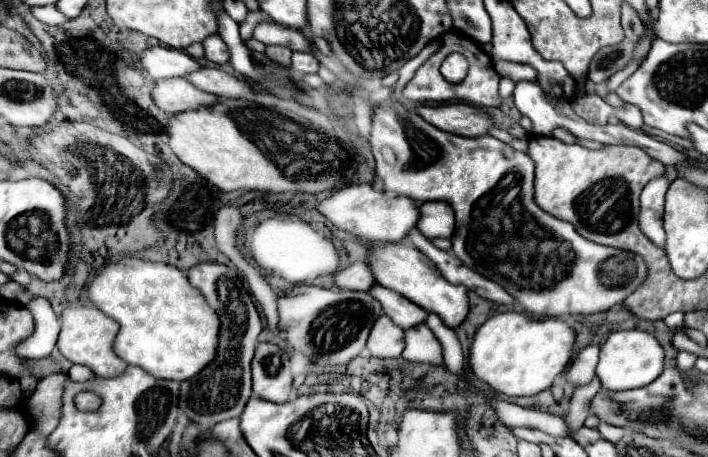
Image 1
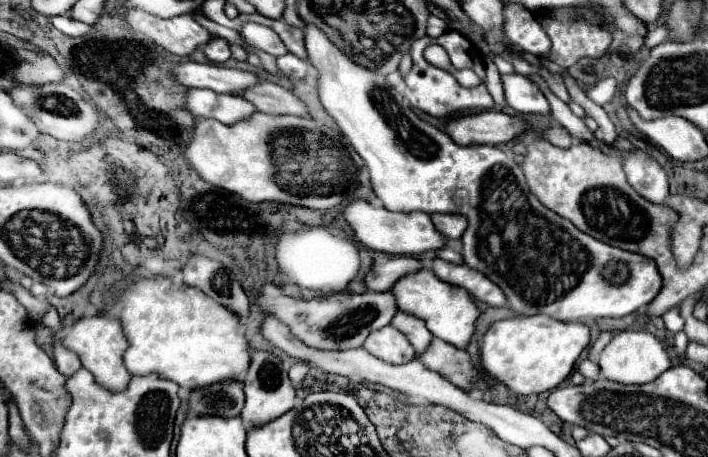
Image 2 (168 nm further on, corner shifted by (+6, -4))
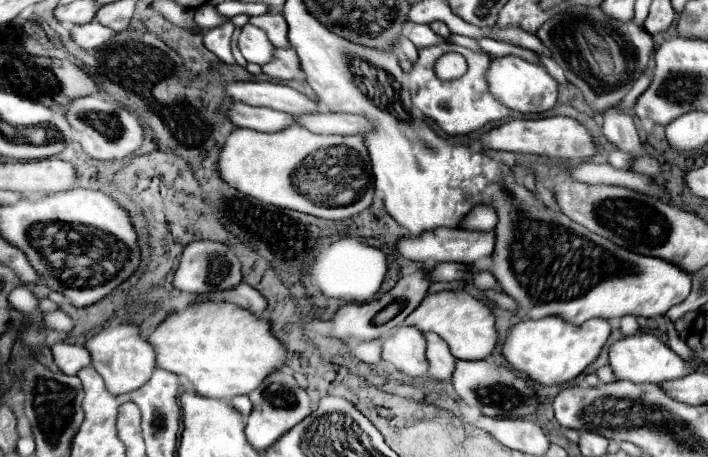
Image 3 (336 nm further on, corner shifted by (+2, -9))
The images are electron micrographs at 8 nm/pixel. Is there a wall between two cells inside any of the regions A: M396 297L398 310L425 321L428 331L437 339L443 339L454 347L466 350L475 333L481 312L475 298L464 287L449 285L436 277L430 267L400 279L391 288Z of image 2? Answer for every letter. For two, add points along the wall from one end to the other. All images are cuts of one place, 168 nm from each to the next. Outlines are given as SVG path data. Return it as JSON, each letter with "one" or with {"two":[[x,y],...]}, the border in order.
{"A":"one"}

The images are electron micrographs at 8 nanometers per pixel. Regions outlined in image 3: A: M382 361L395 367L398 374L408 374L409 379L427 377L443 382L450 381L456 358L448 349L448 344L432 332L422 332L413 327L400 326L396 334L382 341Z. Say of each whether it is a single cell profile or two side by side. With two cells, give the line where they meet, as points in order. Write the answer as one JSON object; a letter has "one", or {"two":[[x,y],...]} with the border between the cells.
{"A":{"two":[[423,333],[424,354],[427,361],[426,375]]}}

